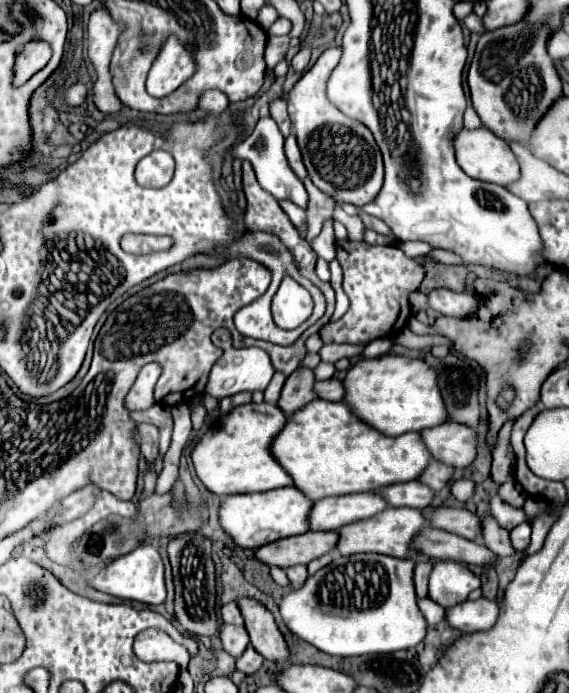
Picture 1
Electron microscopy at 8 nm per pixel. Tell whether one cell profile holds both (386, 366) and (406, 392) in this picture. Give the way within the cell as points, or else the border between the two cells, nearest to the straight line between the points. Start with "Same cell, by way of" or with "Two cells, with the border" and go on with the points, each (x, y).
Same cell, by way of (402, 372), (405, 386)

